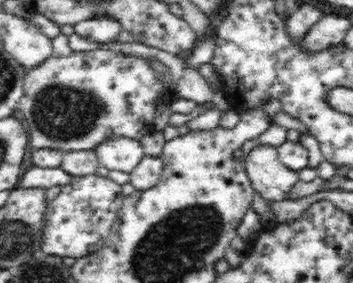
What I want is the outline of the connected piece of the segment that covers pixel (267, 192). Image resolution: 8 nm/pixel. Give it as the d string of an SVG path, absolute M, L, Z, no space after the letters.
M256 147L242 158L252 189L264 201L280 203L292 197L294 185L300 181L299 169L282 163L274 147Z

